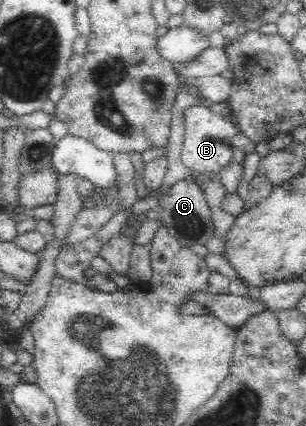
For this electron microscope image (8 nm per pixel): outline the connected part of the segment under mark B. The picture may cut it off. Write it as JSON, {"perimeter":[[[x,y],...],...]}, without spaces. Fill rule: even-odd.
{"perimeter":[[[198,103],[185,109],[184,122],[185,133],[181,160],[191,172],[218,174],[226,164],[233,161],[235,146],[232,141],[237,136],[238,130],[232,122],[212,112],[209,104]]]}

